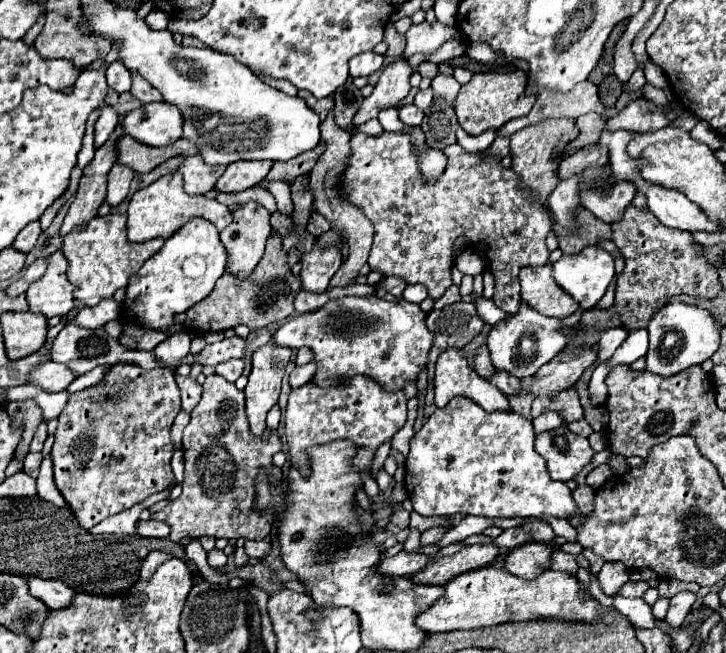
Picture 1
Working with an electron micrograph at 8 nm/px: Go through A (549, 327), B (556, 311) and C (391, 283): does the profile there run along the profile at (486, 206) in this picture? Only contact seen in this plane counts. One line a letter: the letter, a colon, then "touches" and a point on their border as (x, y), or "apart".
A: touches (518, 310)
B: touches (519, 280)
C: touches (399, 276)

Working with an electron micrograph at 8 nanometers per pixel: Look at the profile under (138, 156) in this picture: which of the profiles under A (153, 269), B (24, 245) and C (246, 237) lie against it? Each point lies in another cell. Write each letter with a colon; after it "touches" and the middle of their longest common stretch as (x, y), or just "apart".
A: apart
B: apart
C: apart

